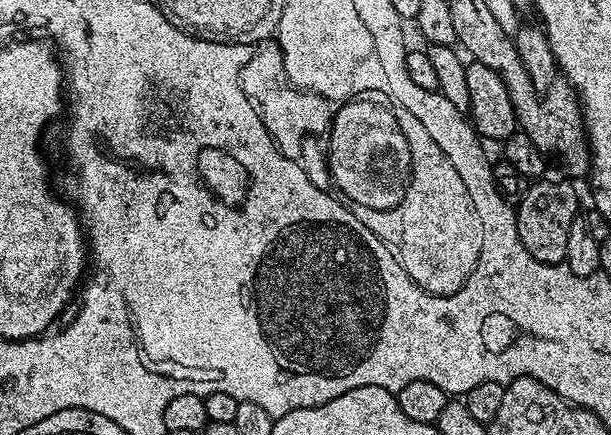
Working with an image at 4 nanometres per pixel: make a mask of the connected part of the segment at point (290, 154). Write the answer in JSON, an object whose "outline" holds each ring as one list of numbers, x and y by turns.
{"outline":[[267,41,251,54,248,65,240,73,240,87,244,89,244,97,256,109,257,115,262,116,262,128,268,129,271,140,277,145,280,154,289,162,300,165,304,173,308,173,308,181,316,185,321,191,330,191,332,180,330,177,330,161,328,152,331,148,330,133,336,127,336,107,331,100,320,97,311,91,301,91,295,87,286,76,284,57,277,42]]}

